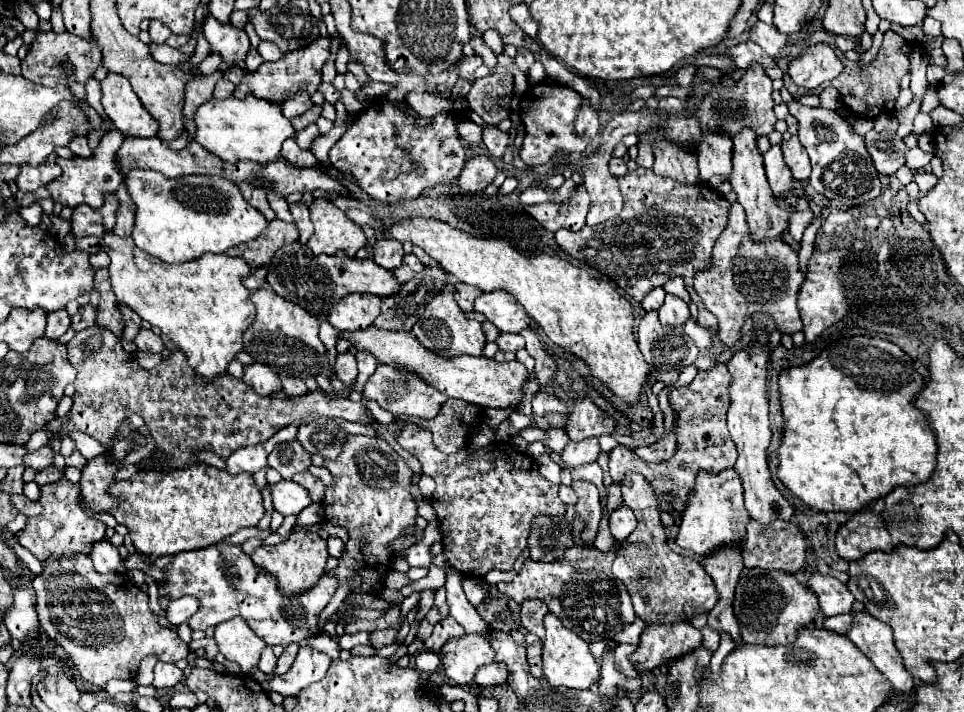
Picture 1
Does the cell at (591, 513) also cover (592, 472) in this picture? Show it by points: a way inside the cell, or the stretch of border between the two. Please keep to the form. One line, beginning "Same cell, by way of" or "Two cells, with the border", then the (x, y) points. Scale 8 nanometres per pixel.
Two cells, with the border (573, 481), (579, 479), (588, 479), (590, 482), (592, 482), (592, 484), (595, 484), (596, 488), (599, 490), (601, 507), (604, 510)

